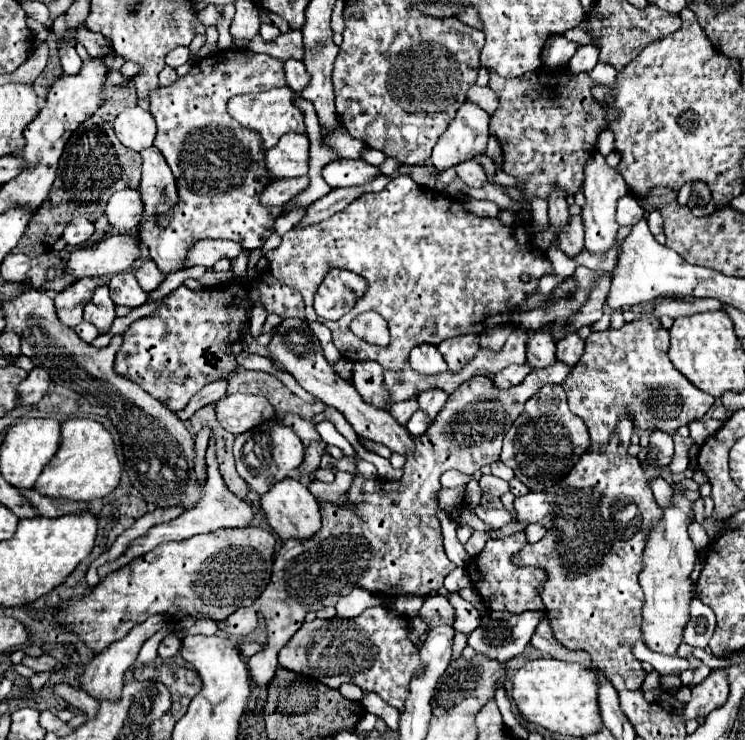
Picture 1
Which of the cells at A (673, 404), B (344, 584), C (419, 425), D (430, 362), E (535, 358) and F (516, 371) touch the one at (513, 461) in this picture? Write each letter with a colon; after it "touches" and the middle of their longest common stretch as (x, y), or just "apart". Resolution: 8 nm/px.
A: touches (576, 414)
B: touches (521, 412)
C: apart
D: apart
E: apart
F: apart

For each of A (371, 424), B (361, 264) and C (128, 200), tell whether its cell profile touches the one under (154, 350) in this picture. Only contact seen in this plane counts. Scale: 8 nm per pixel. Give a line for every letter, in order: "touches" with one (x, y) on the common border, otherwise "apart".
A: touches (295, 316)
B: touches (292, 288)
C: apart

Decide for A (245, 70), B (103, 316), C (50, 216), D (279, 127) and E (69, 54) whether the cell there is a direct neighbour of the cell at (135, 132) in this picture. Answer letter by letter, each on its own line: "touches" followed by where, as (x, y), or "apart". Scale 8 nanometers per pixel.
A: touches (155, 126)
B: apart
C: touches (116, 134)
D: apart
E: apart

